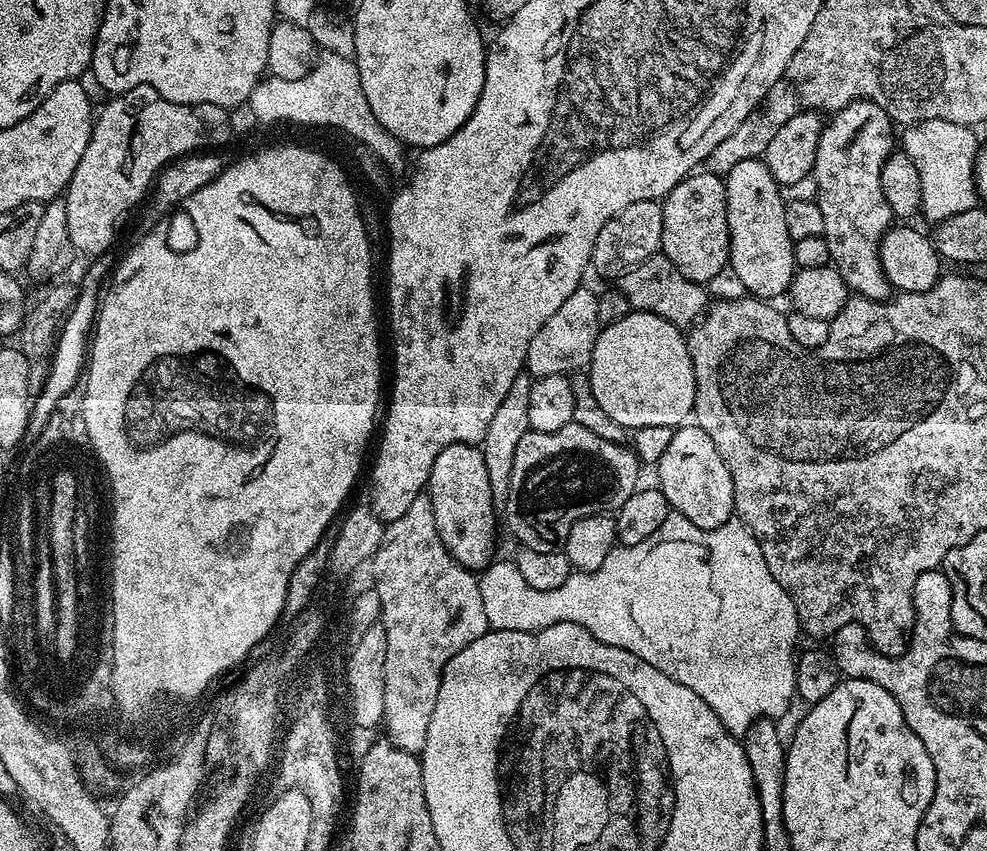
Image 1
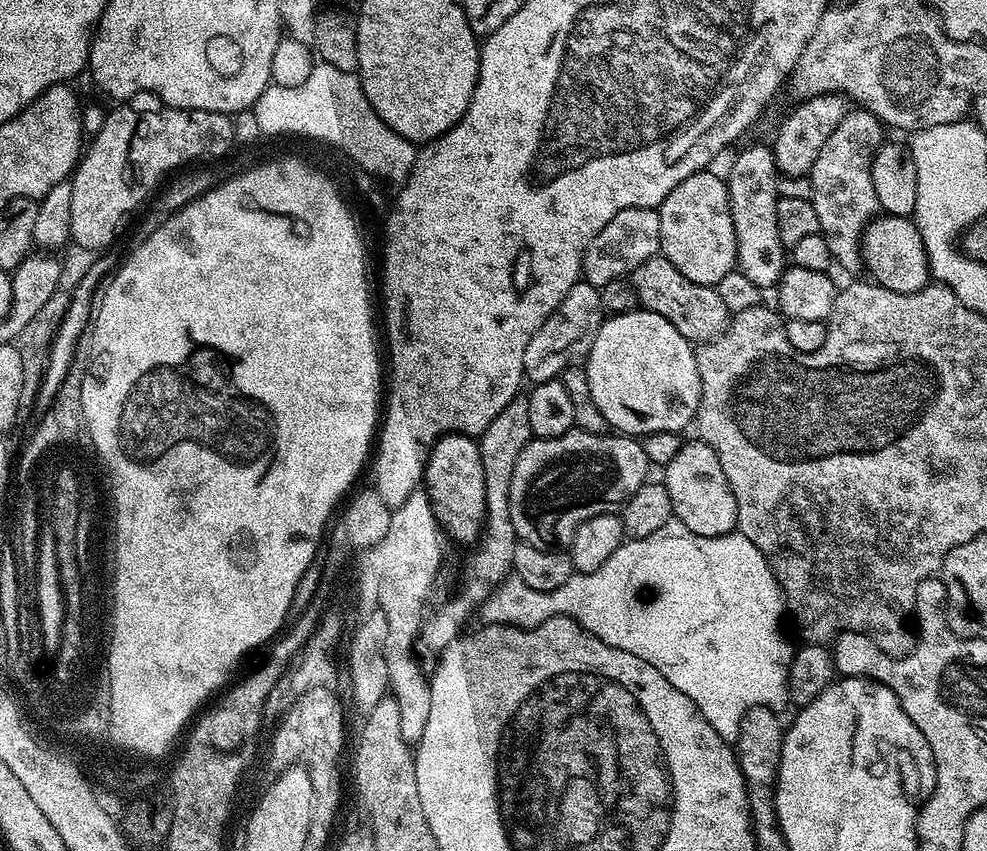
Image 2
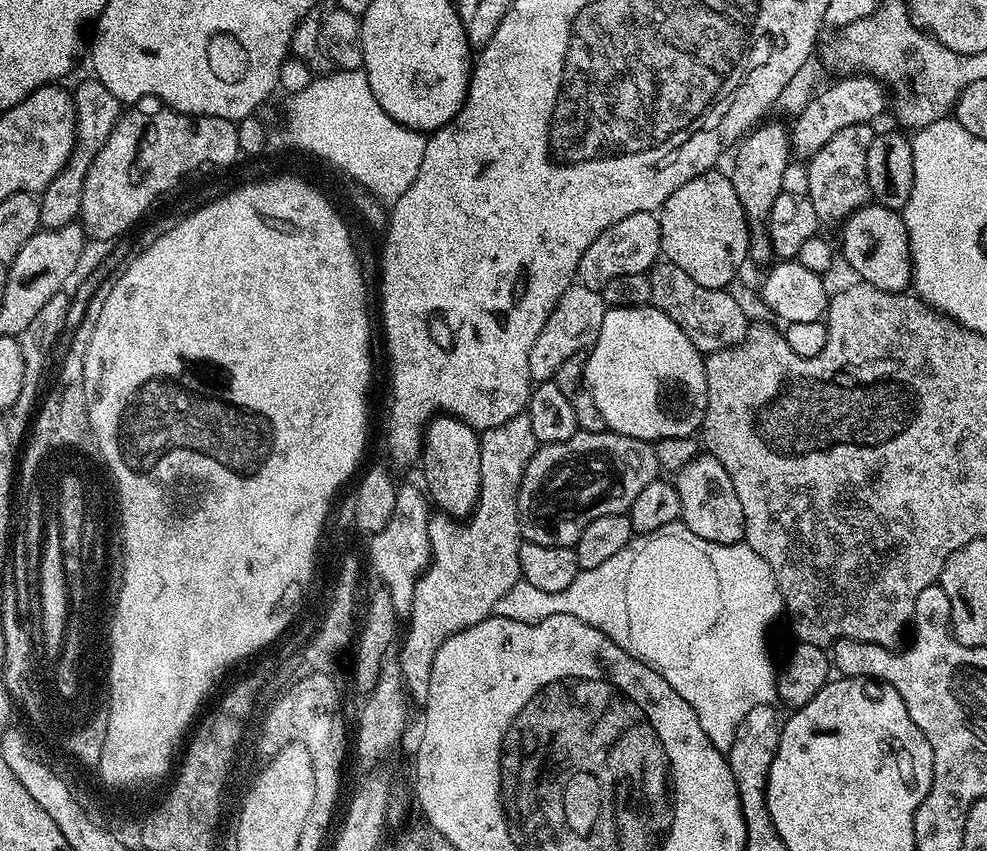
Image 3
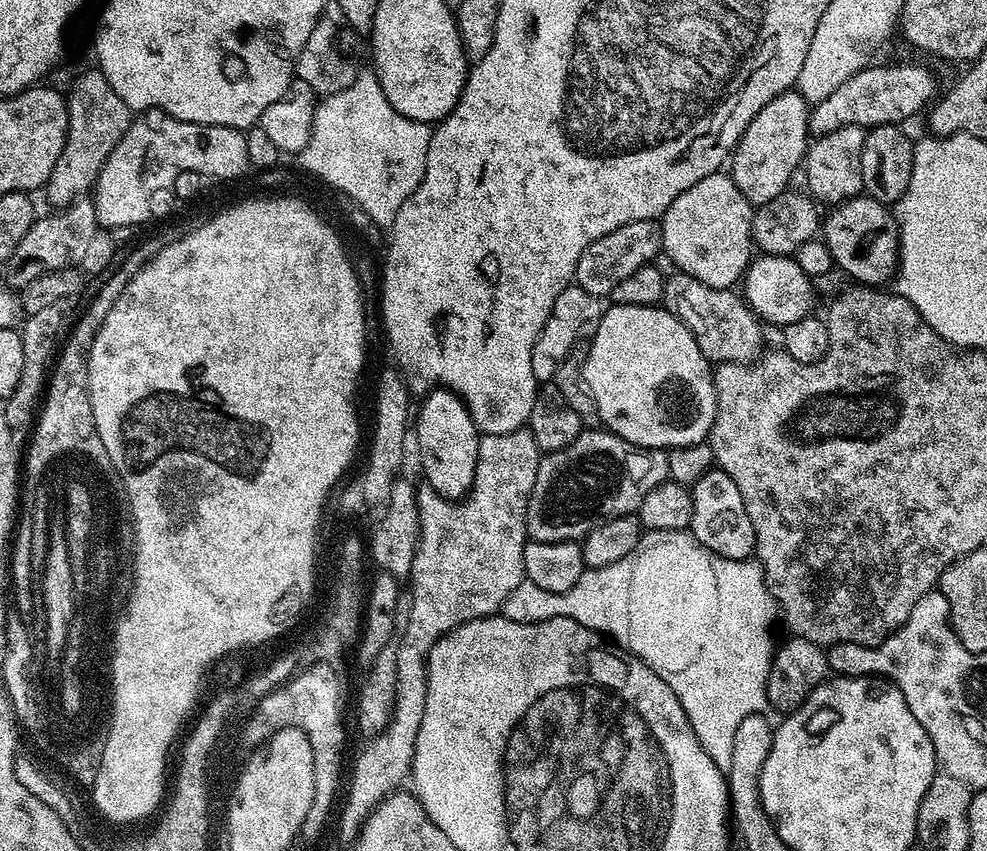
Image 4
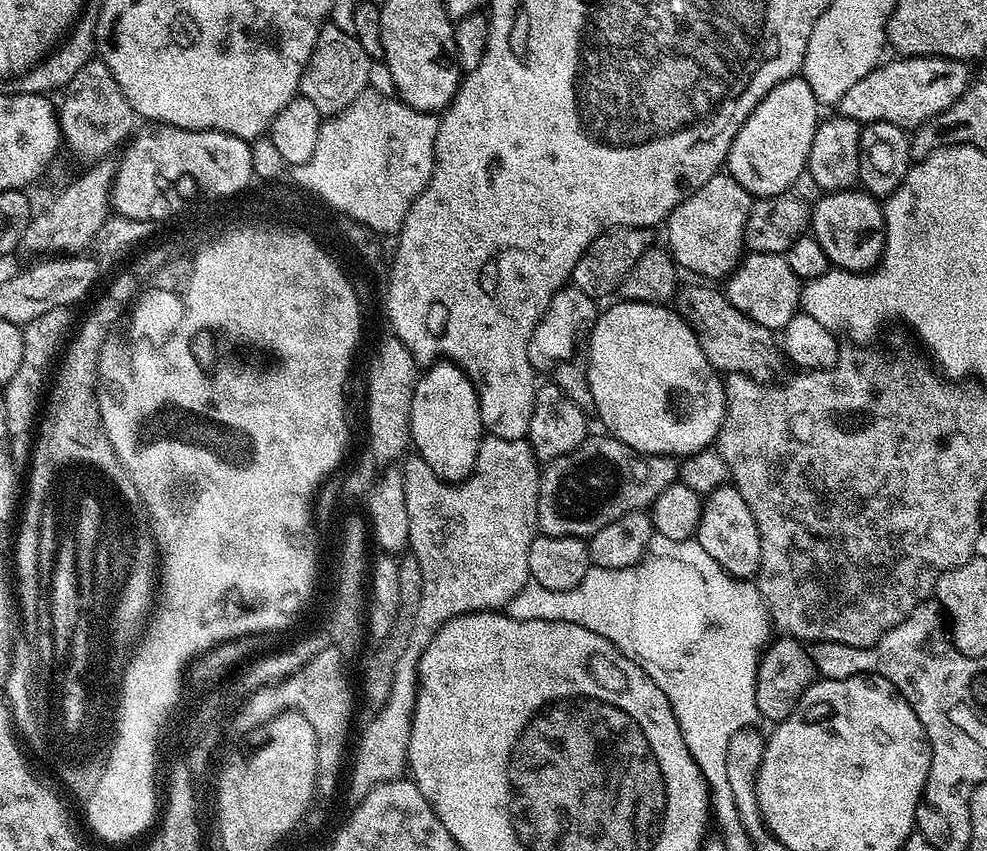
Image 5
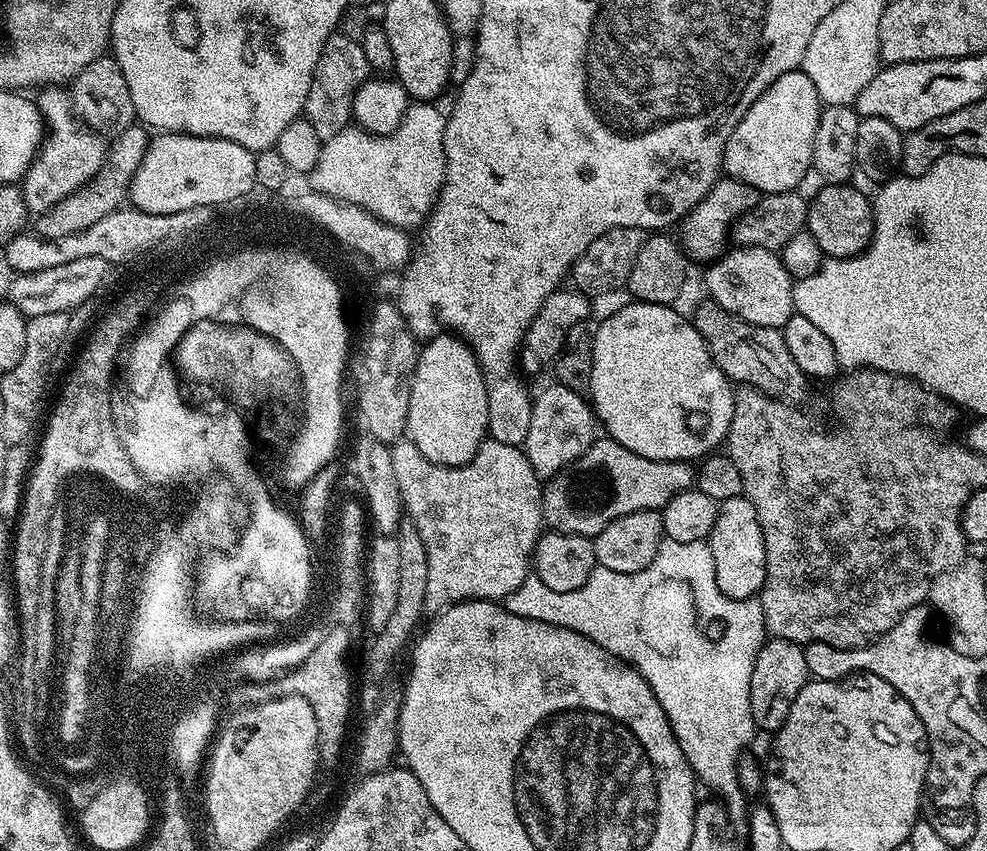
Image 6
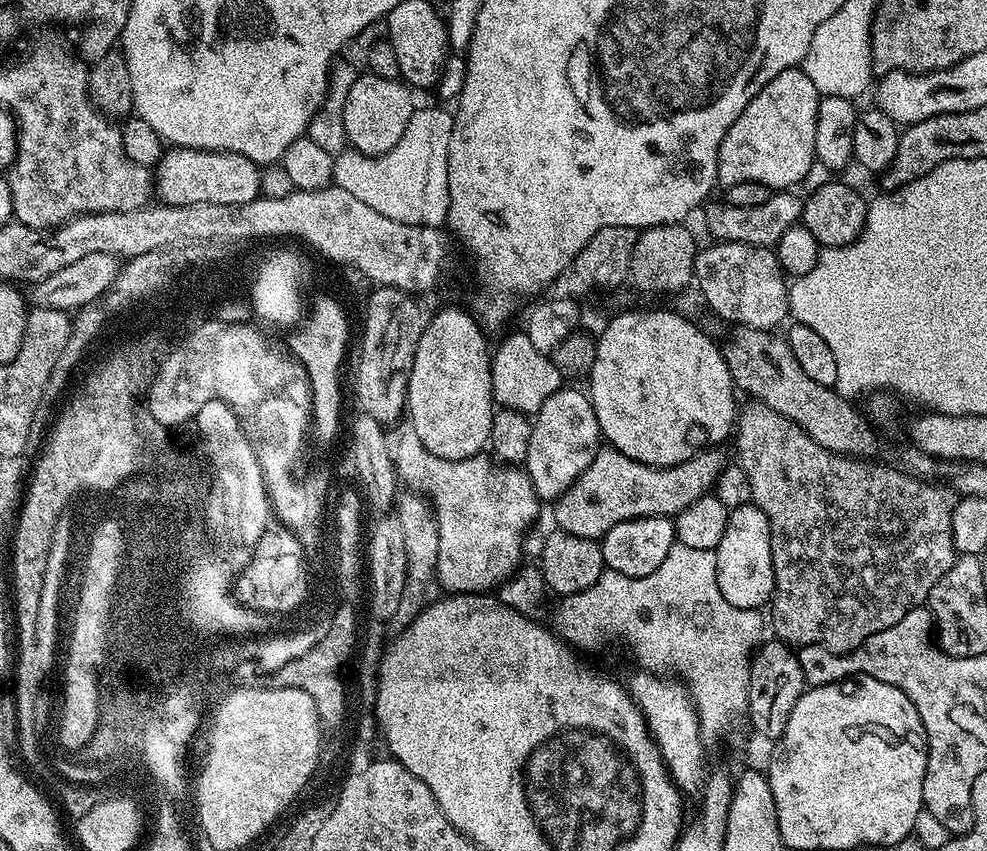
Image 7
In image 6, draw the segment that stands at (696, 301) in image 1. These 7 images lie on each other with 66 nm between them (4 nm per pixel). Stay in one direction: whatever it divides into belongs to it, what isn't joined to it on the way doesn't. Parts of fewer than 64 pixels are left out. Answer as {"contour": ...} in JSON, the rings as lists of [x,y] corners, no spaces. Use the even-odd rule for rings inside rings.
{"contour":[[[711,302],[697,306],[694,323],[714,362],[728,375],[733,385],[756,388],[762,394],[783,400],[786,404],[799,405],[804,402],[800,400],[807,398],[810,381],[802,370],[798,370],[798,362],[794,362],[790,350],[786,350],[781,329],[754,326]]]}

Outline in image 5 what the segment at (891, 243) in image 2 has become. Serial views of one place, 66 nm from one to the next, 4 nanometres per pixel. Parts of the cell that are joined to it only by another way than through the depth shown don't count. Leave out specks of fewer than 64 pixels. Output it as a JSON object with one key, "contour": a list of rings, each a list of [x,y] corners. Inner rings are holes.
{"contour":[[[863,190],[823,193],[810,208],[810,234],[818,246],[826,250],[826,258],[833,269],[869,271],[880,263],[880,256],[884,253],[884,210],[881,201]]]}

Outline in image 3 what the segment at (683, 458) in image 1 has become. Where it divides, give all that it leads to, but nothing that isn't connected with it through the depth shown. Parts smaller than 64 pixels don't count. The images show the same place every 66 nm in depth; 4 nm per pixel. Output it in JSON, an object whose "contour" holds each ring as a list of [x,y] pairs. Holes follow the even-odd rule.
{"contour":[[[707,454],[697,455],[675,473],[674,483],[680,499],[680,520],[691,532],[698,534],[698,538],[719,544],[738,544],[743,541],[742,506],[738,503],[738,494],[734,494],[734,482],[730,482],[730,474],[726,474],[718,458]]]}

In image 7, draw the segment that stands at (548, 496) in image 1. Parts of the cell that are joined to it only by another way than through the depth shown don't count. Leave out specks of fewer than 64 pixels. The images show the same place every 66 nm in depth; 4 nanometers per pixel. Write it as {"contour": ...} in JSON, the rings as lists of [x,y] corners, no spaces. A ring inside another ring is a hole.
{"contour":[[[713,446],[705,448],[697,456],[691,456],[690,459],[681,464],[675,464],[669,468],[651,468],[649,464],[643,464],[634,458],[626,458],[626,454],[622,454],[616,448],[601,447],[594,462],[590,462],[590,466],[586,466],[586,470],[560,495],[560,499],[555,501],[555,527],[561,532],[569,532],[578,538],[599,541],[615,524],[623,520],[633,520],[639,516],[674,518],[682,510],[686,510],[686,506],[698,502],[715,489],[716,480],[726,463],[726,457],[720,451],[719,447]]]}

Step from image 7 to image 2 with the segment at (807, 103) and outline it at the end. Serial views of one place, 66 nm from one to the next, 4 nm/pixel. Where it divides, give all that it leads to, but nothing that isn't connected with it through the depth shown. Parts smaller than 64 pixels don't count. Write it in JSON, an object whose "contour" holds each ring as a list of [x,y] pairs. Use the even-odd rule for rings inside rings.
{"contour":[[[760,144],[742,149],[732,169],[726,172],[736,235],[736,262],[739,271],[744,271],[745,278],[760,288],[779,285],[780,277],[786,271],[786,249],[778,238],[777,179],[776,159],[772,149],[765,145],[763,148]]]}

